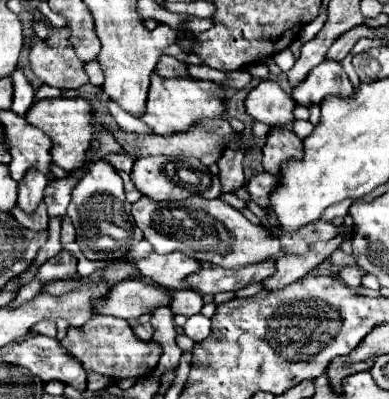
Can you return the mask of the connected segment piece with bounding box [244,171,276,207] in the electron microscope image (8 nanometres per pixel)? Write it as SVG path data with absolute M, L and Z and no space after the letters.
M264 171L264 173L252 175L252 179L246 181L244 189L250 193L250 199L254 203L264 207L264 201L268 201L268 189L272 189L272 185L276 185L276 179Z

